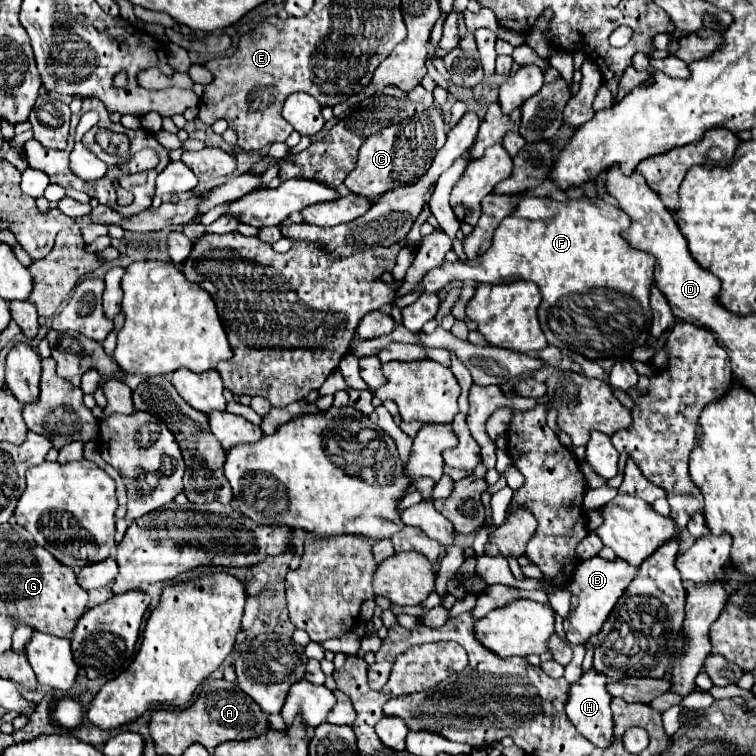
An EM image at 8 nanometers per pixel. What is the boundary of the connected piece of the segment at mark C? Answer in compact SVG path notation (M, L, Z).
M436 117L422 119L418 121L418 125L414 123L412 125L400 125L400 123L390 125L382 129L380 133L370 135L362 143L356 169L350 171L344 185L352 193L360 197L368 197L368 199L374 199L382 195L384 191L410 185L430 169L430 163L436 151L444 145L444 141L446 141L446 129L444 129L444 123L438 121Z

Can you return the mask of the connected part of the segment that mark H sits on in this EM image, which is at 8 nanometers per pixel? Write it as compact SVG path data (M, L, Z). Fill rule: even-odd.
M590 667L588 671L582 673L582 677L570 685L568 699L564 703L564 711L572 725L594 745L598 747L608 747L612 741L612 711L610 711L610 693L606 691L606 675Z

